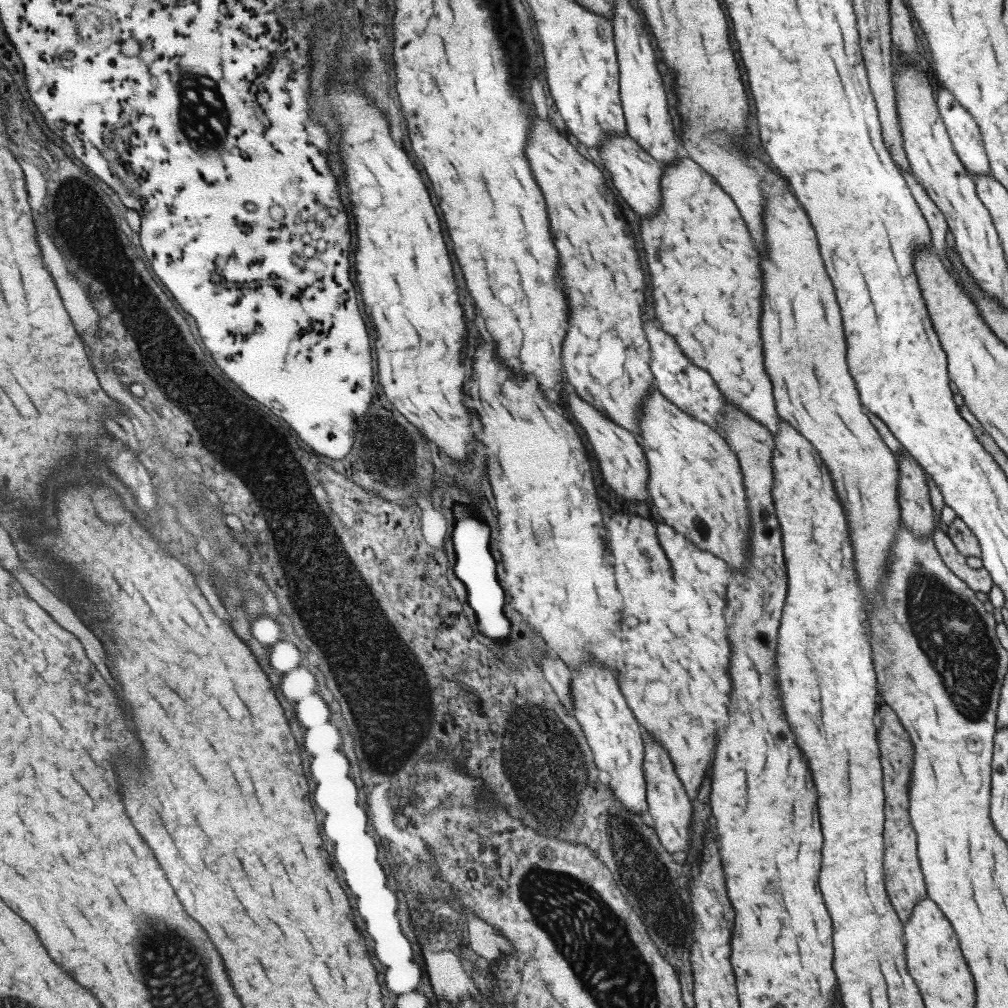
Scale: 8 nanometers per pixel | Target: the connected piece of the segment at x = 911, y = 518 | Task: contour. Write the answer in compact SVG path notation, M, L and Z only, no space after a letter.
M909 453L895 455L900 520L916 537L931 539L935 527L926 474Z

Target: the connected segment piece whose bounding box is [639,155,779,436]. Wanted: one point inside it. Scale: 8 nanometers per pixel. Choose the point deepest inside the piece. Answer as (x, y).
(705, 278)

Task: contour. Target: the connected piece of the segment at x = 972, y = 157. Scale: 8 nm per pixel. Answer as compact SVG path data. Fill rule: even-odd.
M943 86L937 90L936 105L953 150L967 173L990 176L982 138L973 117Z

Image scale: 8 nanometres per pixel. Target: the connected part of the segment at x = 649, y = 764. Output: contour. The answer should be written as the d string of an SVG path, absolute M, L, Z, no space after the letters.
M653 738L643 745L643 762L641 770L645 779L645 802L648 822L654 828L657 838L665 852L677 856L683 861L683 855L689 846L691 803L686 796L680 780L676 777L667 751Z

